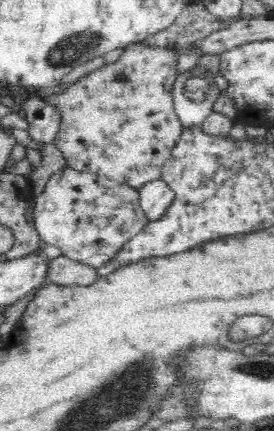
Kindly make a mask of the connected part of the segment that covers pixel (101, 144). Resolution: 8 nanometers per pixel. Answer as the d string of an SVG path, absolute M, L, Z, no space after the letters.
M140 42L131 43L129 49L115 63L103 66L81 77L78 82L69 86L62 94L51 95L51 97L49 97L49 103L53 104L53 106L57 104L57 108L61 108L61 127L59 133L54 138L54 142L64 155L66 167L75 169L81 173L101 174L113 181L118 181L125 185L132 186L133 188L137 188L137 190L146 183L149 183L149 181L159 179L162 175L163 164L171 157L173 149L175 149L175 145L177 145L185 128L180 122L178 115L174 112L173 87L177 77L175 76L175 65L177 65L178 59L179 48L166 50L165 46L149 47L145 45L145 47L143 47Z

